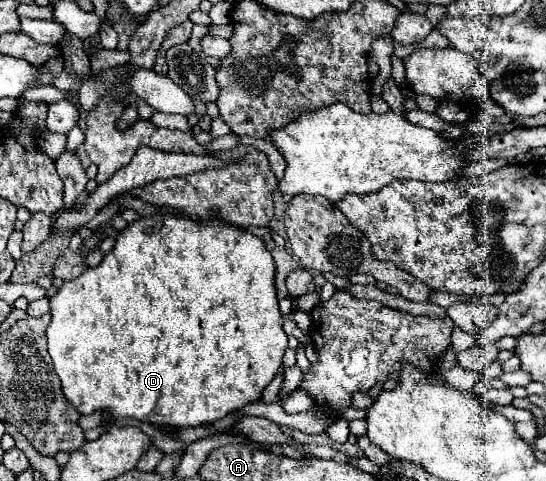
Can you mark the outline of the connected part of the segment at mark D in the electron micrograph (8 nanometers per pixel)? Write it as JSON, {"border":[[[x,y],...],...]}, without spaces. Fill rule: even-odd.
{"border":[[[157,211],[151,217],[141,217],[129,223],[127,229],[117,235],[113,249],[103,255],[103,261],[97,267],[87,267],[79,277],[65,281],[51,297],[53,319],[47,327],[47,343],[55,373],[61,379],[63,395],[81,415],[105,409],[113,419],[133,417],[139,421],[171,427],[197,427],[201,423],[217,421],[233,409],[241,409],[243,405],[257,401],[261,397],[261,391],[273,381],[273,377],[281,369],[283,353],[287,349],[283,317],[277,305],[277,287],[273,287],[275,269],[277,267],[273,267],[273,257],[265,249],[261,237],[251,235],[231,223],[225,223],[225,219],[217,219],[217,215],[209,215],[209,219],[191,219],[185,213],[177,211]]]}

